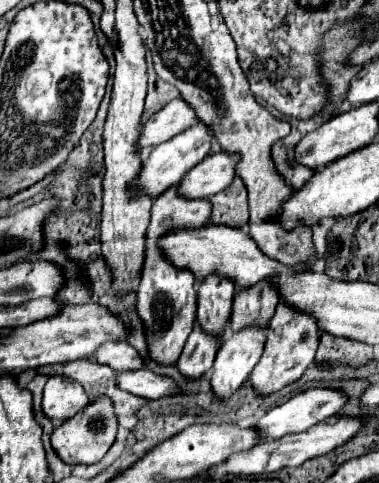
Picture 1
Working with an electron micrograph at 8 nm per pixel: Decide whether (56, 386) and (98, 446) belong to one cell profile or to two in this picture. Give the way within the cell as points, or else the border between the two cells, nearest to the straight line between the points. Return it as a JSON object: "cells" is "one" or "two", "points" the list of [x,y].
{"cells":"two","points":[[58,423],[75,416],[92,400]]}

